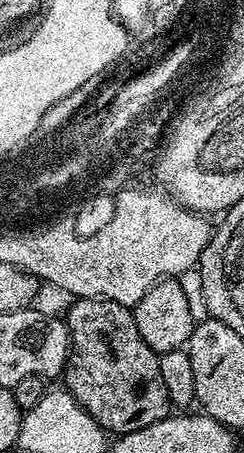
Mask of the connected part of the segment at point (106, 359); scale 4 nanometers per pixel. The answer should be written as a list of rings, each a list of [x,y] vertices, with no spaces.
[[[76,299],[73,307],[66,314],[68,338],[70,340],[70,358],[62,376],[67,390],[72,396],[96,418],[105,432],[119,437],[146,429],[159,419],[167,419],[170,404],[166,385],[162,385],[162,369],[160,355],[142,341],[142,333],[138,333],[136,316],[131,310],[118,305],[109,299]]]

